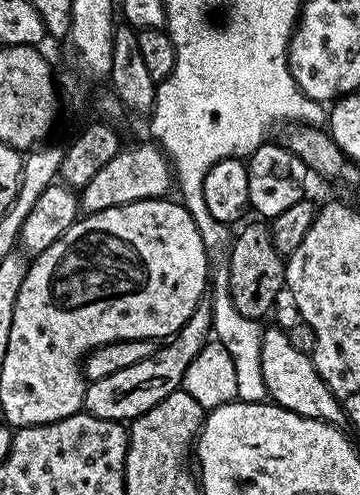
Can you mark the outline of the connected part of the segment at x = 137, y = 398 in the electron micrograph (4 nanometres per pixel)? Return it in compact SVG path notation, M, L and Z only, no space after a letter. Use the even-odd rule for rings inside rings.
M201 303L190 315L190 319L186 319L180 332L167 343L161 344L147 359L138 359L138 363L130 363L130 367L114 371L114 375L88 381L84 390L83 412L98 419L110 419L121 423L135 421L143 413L150 411L150 407L158 407L158 403L162 403L166 395L183 386L186 367L194 363L194 355L202 351L202 347L208 344L212 336L212 306Z

